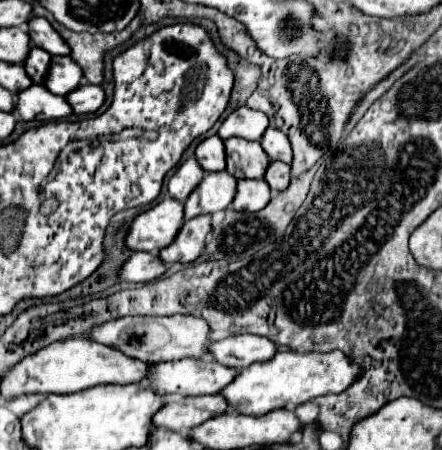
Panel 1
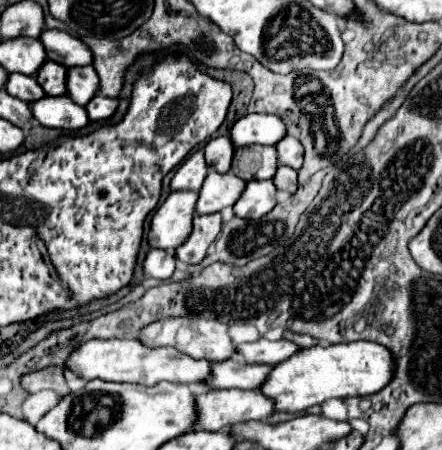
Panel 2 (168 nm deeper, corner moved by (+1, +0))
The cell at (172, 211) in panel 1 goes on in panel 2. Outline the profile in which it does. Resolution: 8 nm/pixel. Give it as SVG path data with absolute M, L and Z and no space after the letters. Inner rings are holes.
M172 191L150 221L148 245L164 251L182 245L192 231L196 199L194 191Z

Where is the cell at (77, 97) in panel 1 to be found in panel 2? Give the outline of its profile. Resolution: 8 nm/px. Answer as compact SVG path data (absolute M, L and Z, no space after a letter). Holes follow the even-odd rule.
M92 97L90 103L86 105L86 111L88 111L88 117L92 121L100 121L100 119L108 119L114 115L118 107L118 99L112 99L112 97Z

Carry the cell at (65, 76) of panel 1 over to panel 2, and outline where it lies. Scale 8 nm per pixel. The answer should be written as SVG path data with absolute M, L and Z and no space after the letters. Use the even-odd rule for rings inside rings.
M92 65L86 67L68 67L66 75L66 95L76 103L82 105L92 99L98 91L98 79Z

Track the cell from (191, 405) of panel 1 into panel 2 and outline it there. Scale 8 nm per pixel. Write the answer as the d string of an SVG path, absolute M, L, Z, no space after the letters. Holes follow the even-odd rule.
M224 389L196 395L196 425L194 429L220 431L232 423L262 419L272 411L272 401L258 391Z

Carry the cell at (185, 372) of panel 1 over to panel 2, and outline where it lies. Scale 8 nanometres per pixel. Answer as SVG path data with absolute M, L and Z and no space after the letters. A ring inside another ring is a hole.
M226 359L220 363L212 363L210 365L210 375L206 381L202 381L200 385L208 387L208 389L256 389L260 387L260 383L268 377L268 369L272 367L264 367L264 365L250 365L250 363L242 363L238 359Z

